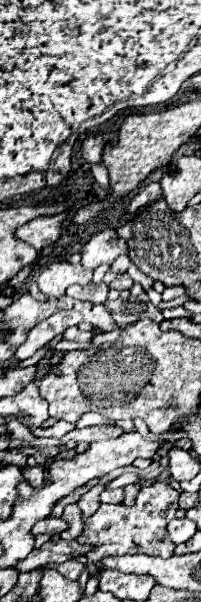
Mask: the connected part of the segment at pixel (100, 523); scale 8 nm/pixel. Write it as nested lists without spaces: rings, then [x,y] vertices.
[[[168,483],[144,485],[132,507],[126,507],[124,503],[100,505],[100,509],[86,521],[84,531],[76,541],[94,547],[92,553],[86,555],[92,563],[98,563],[98,559],[104,559],[108,555],[124,555],[124,553],[172,557],[176,545],[170,541],[166,525],[174,519],[176,511],[178,511],[178,491],[174,491]]]

